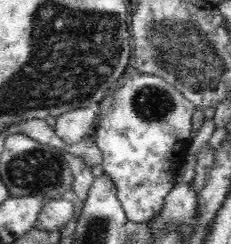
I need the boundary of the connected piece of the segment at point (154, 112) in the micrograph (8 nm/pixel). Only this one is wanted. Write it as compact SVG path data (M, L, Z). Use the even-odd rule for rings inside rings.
M136 75L114 97L112 111L96 127L94 143L102 153L102 171L116 187L116 197L134 223L156 217L164 197L176 187L176 171L190 147L194 105L172 83L156 75Z

